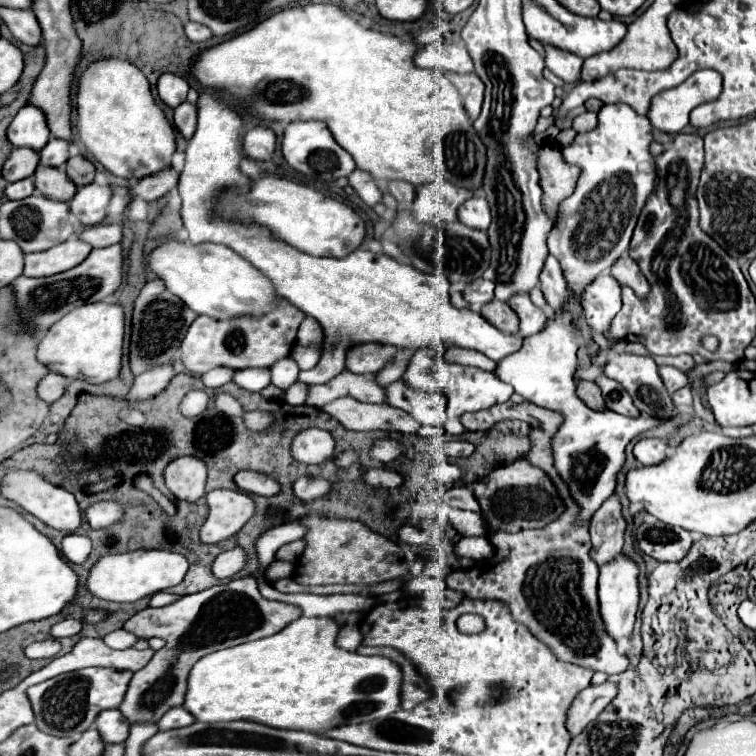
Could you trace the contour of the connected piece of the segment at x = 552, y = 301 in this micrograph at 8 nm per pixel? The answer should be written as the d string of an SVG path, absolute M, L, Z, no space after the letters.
M549 256L545 260L543 272L541 272L541 290L545 294L547 304L557 314L561 312L561 308L565 308L565 304L573 296L571 290L569 290L569 284L565 282L565 276L563 276L561 266L559 266L559 262L553 256Z

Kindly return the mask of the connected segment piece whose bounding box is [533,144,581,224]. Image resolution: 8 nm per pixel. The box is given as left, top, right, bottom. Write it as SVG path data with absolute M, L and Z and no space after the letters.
M541 144L535 148L535 162L537 162L537 170L539 170L539 184L543 186L543 208L549 214L549 218L553 218L553 224L557 222L559 216L559 206L565 198L569 198L575 192L577 180L581 170L577 166L571 166L563 160L563 148L557 144Z

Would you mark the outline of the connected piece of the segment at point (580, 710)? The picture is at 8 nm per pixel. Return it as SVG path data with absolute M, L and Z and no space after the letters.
M611 682L589 686L583 692L579 692L567 710L565 726L569 734L571 736L581 734L581 730L605 710L605 706L615 698L615 694L617 694L617 686Z

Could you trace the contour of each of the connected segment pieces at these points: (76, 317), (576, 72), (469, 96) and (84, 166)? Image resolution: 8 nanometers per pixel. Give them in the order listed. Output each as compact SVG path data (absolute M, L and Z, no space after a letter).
M91 302L71 310L59 322L55 322L39 342L37 358L49 366L51 372L59 372L65 378L83 378L93 384L109 382L121 372L125 336L125 308L121 304Z
M545 46L545 66L559 78L563 78L567 84L579 84L581 82L581 66L583 60L563 52L563 50L553 50Z
M469 72L469 74L455 74L459 78L459 94L463 96L463 102L465 102L465 108L467 108L467 114L477 118L479 112L481 112L481 104L483 104L483 82L477 78L475 72Z
M73 156L67 160L67 176L77 184L85 186L95 178L95 166L85 156Z

